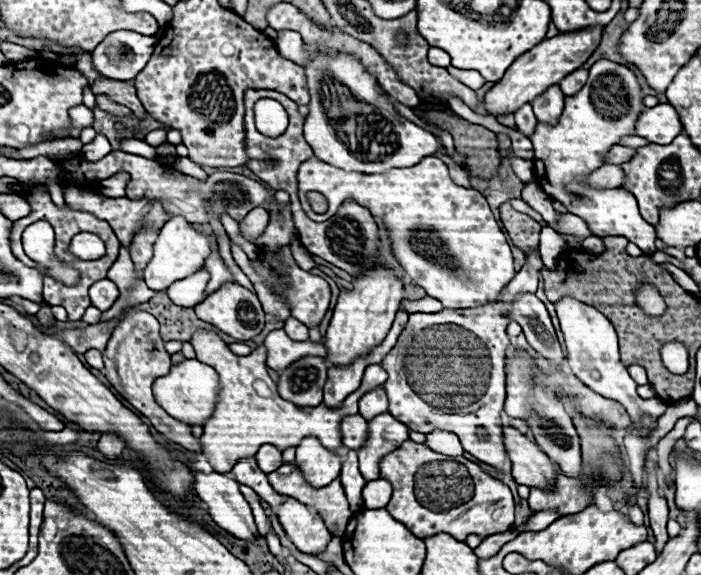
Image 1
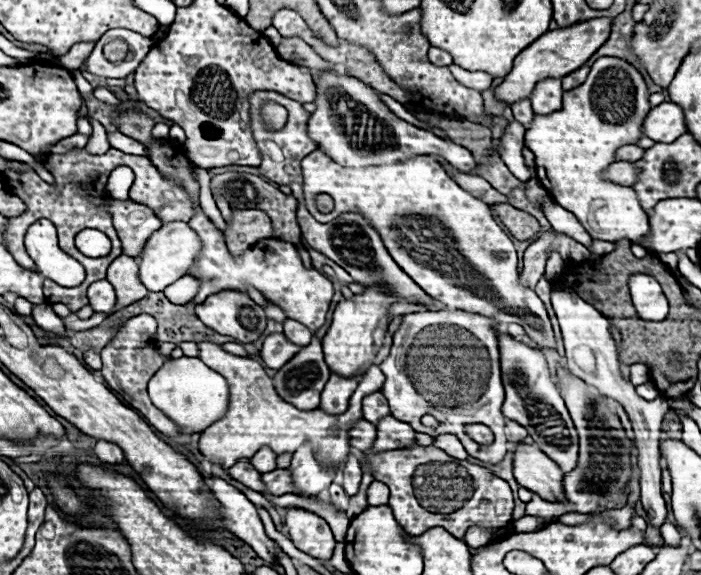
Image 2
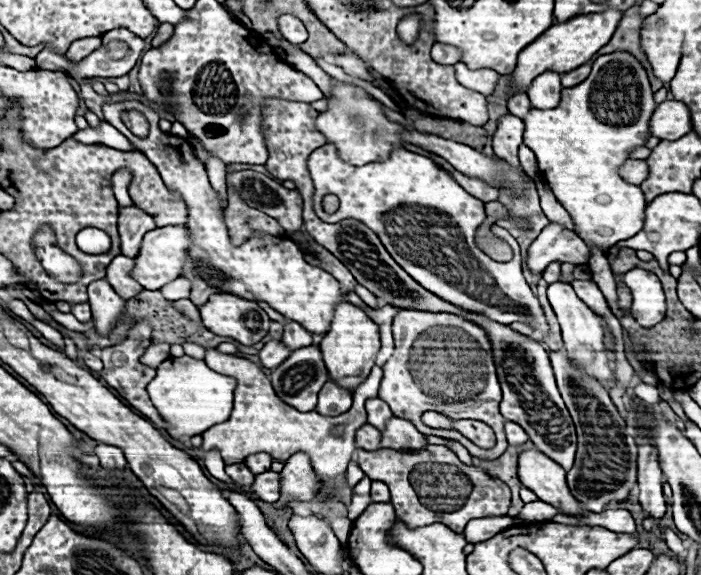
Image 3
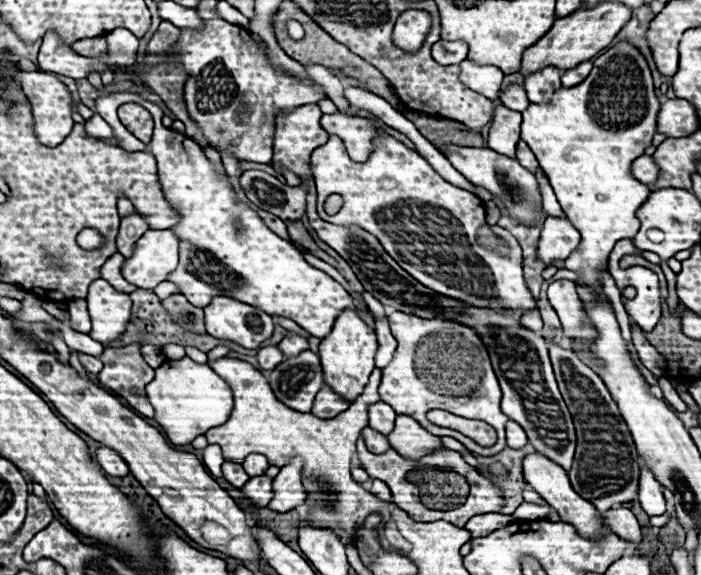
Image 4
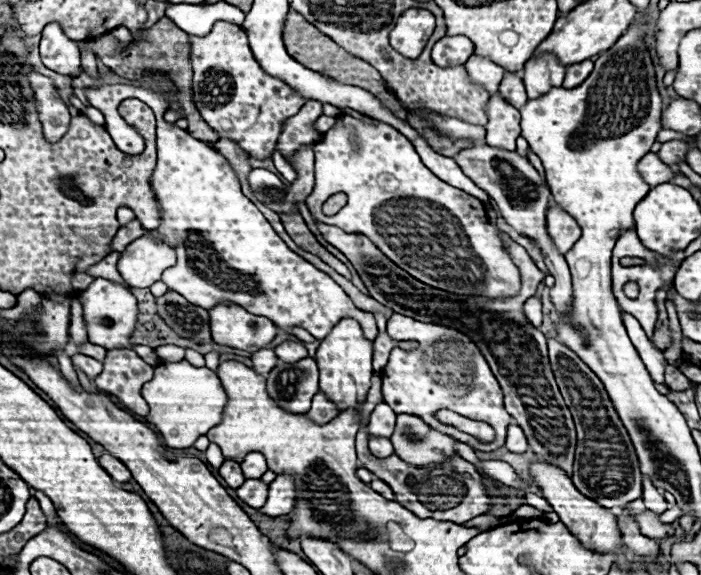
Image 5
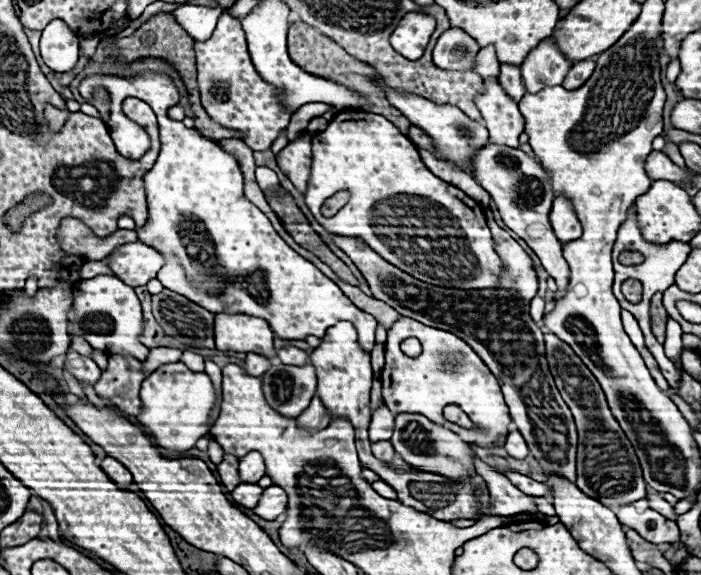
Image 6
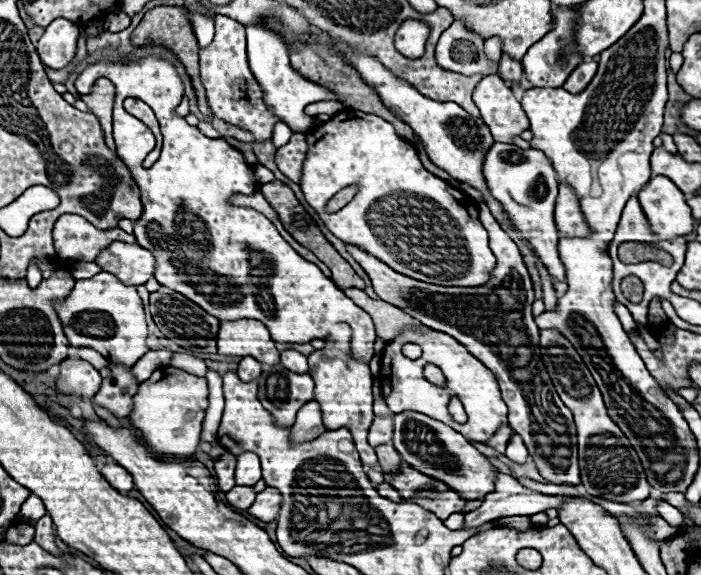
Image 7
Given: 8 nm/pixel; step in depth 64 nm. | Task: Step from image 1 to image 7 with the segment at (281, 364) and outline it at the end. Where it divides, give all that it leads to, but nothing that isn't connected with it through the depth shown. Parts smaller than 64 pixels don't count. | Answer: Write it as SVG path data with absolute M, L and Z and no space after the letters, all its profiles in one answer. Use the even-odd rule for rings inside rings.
M242 358L238 362L238 368L236 368L236 374L240 376L240 380L244 382L250 382L250 380L256 380L260 374L262 374L264 366L260 362L256 362L254 358Z

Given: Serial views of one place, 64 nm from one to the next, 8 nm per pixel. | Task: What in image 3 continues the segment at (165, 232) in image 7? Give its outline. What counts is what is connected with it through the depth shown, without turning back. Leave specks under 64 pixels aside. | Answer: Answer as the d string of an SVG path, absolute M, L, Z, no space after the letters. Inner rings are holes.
M138 100L106 102L102 106L102 114L104 114L106 122L110 122L128 140L132 140L136 150L144 152L156 164L168 190L178 192L188 206L186 230L188 230L194 246L188 248L186 262L182 266L180 276L188 278L192 282L188 298L196 306L206 304L208 296L212 296L212 294L234 294L244 300L266 302L272 310L280 312L282 316L286 316L294 322L300 322L300 326L304 326L310 334L326 334L328 332L336 308L340 304L348 302L346 294L340 290L340 284L332 274L324 272L322 268L310 266L304 260L304 252L296 246L296 242L292 242L288 238L276 238L270 234L256 234L256 236L248 238L244 244L234 246L230 242L228 228L224 222L226 204L222 204L222 198L210 186L206 166L200 162L200 158L196 156L196 152L188 140L160 130L160 126L158 126L160 116L150 106L146 106ZM130 108L136 108L146 114L146 118L150 122L148 138L138 138L124 126L120 112L130 110Z

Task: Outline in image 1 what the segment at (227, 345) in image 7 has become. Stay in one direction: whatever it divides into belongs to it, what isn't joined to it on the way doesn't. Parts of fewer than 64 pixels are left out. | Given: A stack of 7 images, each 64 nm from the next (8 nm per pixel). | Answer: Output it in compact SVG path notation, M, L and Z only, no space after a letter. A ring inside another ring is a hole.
M224 284L220 290L212 292L202 302L202 306L194 306L194 310L200 320L216 326L218 330L222 330L224 334L228 334L236 340L252 340L264 328L264 310L262 310L256 294L242 288L240 284Z

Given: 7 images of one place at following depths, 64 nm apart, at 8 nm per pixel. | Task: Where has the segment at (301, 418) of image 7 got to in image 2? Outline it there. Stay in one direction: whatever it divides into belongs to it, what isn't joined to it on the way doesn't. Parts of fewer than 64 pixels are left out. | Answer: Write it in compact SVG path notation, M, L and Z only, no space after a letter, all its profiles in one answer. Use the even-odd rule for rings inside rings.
M336 374L330 376L322 394L320 394L320 410L328 414L342 414L348 408L348 398L352 390L356 390L358 378L340 378Z

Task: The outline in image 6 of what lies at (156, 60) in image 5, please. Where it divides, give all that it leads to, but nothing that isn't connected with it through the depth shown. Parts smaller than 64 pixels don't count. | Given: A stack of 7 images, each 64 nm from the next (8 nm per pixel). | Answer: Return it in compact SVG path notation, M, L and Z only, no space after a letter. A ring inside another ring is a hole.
M158 12L156 16L148 18L134 34L126 36L124 40L118 40L118 62L132 62L140 56L158 56L158 58L164 58L168 60L174 68L180 70L180 76L188 88L188 94L190 94L190 104L192 104L192 110L196 114L196 131L203 136L206 134L207 138L219 141L224 138L241 138L241 134L234 130L228 129L216 122L212 122L202 104L200 104L200 90L198 90L198 82L196 82L196 54L194 54L194 40L192 36L188 36L188 32L176 22L176 18L172 16L172 12Z

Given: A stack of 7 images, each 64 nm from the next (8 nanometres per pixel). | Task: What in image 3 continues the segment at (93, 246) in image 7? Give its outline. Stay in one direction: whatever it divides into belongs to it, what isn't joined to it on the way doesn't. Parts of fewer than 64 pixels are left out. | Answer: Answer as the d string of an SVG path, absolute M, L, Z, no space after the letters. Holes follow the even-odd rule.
M138 206L120 208L118 212L118 228L120 228L120 250L124 256L134 258L140 250L140 242L146 232L156 228L154 218L140 210Z

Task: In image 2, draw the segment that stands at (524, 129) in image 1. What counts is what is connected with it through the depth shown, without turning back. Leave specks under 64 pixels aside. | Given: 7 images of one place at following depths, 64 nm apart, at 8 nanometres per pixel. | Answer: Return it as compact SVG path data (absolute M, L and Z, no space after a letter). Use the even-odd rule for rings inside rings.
M522 98L522 100L514 102L514 104L510 104L510 108L512 108L514 118L528 128L530 122L532 122L532 116L534 116L534 112L532 112L532 108L530 108L530 100L528 100L528 98Z

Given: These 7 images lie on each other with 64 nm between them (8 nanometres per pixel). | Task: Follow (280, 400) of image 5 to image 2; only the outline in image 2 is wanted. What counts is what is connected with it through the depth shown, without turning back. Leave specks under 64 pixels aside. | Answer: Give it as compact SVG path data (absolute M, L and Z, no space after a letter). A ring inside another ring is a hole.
M315 333L312 342L290 358L272 378L274 388L288 404L298 410L318 408L320 392L330 378L330 370L322 356L321 339Z

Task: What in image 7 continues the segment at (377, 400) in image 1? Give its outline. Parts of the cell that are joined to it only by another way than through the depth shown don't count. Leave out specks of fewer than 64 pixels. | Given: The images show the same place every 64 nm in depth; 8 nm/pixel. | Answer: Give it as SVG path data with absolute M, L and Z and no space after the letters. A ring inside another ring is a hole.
M374 418L370 432L368 432L368 442L372 448L384 444L384 442L392 442L392 418Z

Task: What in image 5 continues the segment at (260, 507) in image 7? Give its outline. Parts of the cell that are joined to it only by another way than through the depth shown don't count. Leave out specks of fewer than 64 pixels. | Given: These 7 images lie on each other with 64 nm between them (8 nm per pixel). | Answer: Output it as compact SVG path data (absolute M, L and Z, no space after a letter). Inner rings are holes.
M276 476L276 480L268 486L268 498L266 498L266 504L260 508L260 512L270 518L290 514L294 498L296 498L296 492L294 492L292 478Z

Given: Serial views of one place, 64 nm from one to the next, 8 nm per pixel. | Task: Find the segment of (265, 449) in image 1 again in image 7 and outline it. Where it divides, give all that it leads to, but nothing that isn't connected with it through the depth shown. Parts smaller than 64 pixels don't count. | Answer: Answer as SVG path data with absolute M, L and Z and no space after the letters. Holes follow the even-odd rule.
M252 452L238 454L238 466L236 466L236 486L254 486L260 476L260 460Z

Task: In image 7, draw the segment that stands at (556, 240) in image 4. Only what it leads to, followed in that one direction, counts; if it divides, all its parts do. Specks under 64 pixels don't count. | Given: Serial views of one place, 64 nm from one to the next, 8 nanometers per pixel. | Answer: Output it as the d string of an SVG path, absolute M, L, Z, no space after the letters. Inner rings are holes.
M562 184L560 194L556 198L556 212L554 220L558 226L560 236L578 236L578 238L588 238L592 234L582 210L578 196L574 194L572 186Z

